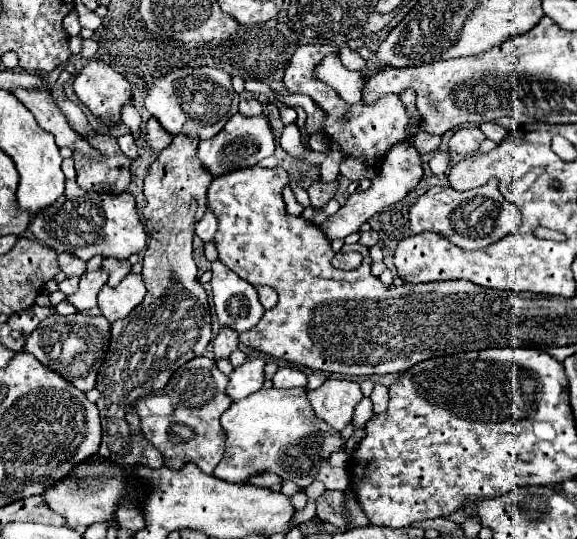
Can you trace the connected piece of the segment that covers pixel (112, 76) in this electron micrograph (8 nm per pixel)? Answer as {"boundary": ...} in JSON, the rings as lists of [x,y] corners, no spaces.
{"boundary":[[[101,59],[89,61],[81,71],[75,73],[73,89],[77,97],[91,109],[91,113],[101,117],[105,123],[119,121],[121,105],[131,101],[129,81]]]}

